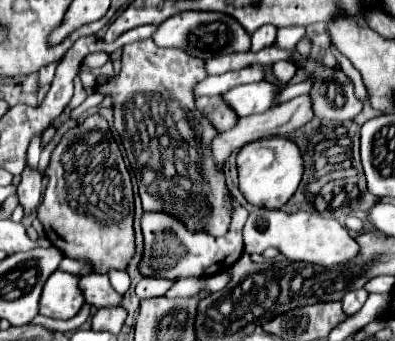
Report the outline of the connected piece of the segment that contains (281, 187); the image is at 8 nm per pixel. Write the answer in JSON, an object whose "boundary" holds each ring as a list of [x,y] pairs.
{"boundary":[[[271,137],[247,143],[237,155],[237,167],[239,167],[239,191],[251,205],[265,209],[281,209],[297,191],[305,171],[299,147],[285,137]]]}

